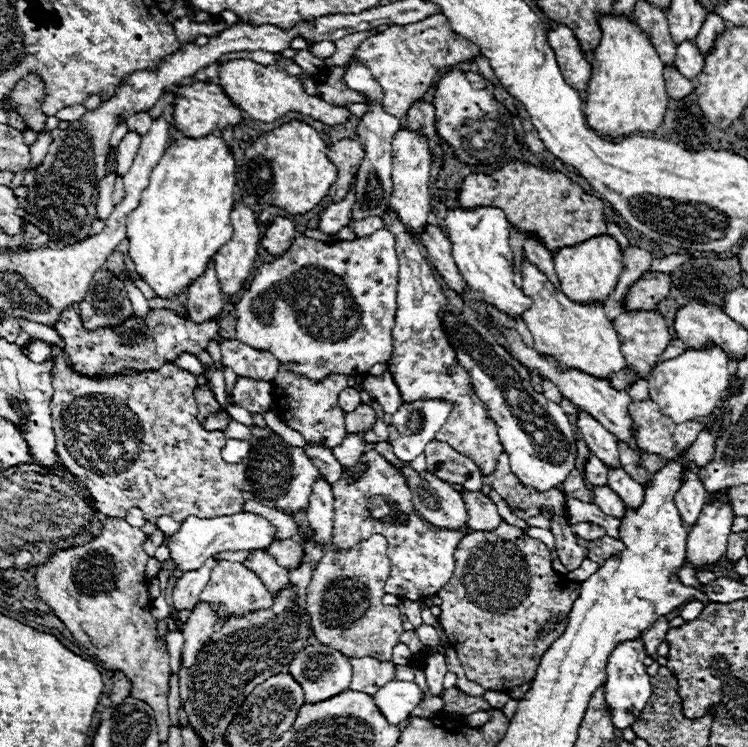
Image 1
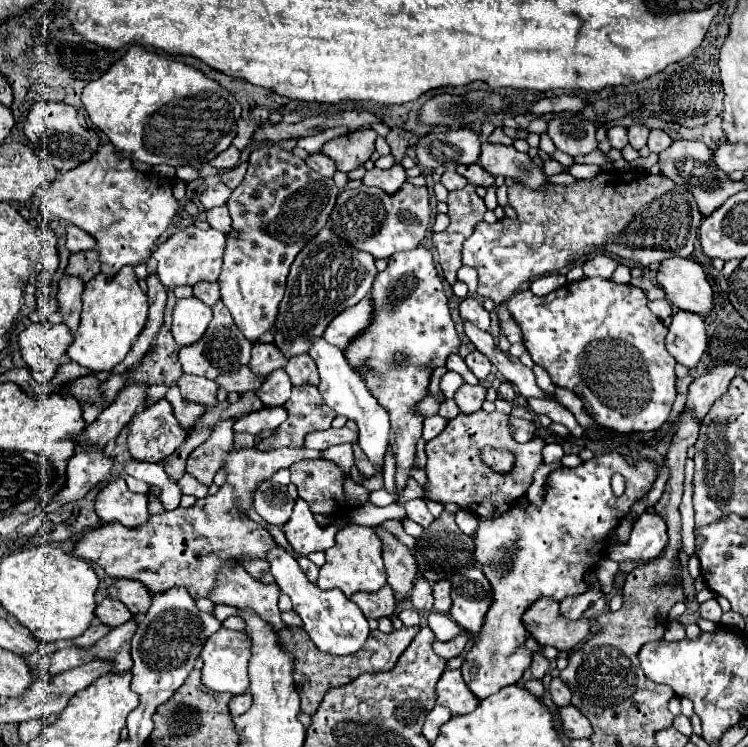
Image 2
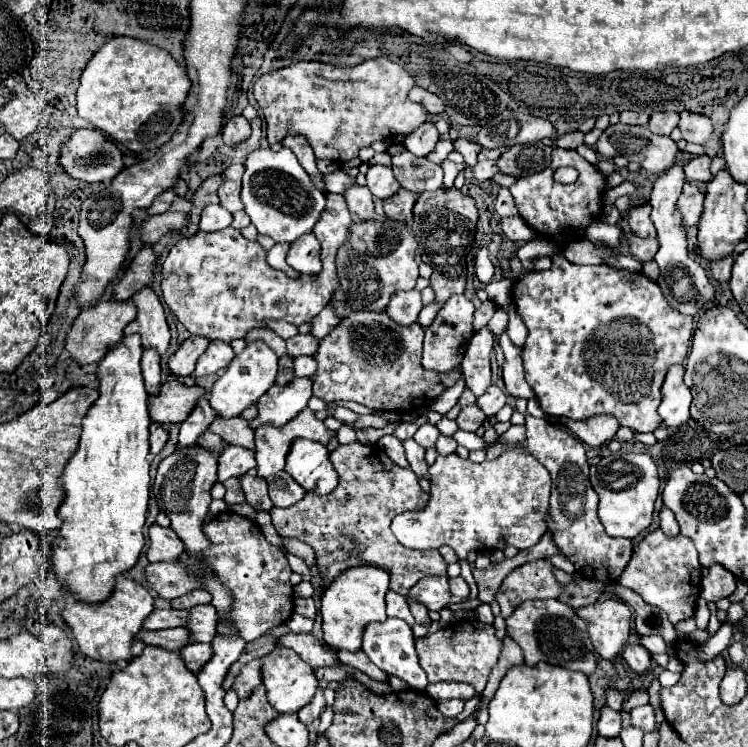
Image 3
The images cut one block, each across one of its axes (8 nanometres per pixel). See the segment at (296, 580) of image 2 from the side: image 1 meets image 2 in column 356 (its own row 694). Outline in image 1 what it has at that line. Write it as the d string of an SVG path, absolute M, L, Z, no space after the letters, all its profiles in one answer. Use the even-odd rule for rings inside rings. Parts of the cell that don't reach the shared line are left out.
M638 636L634 640L620 642L608 660L608 680L604 682L606 700L608 700L608 706L612 708L612 724L618 730L632 726L632 720L640 714L640 708L644 708L644 704L648 702L648 696L652 694L650 676L646 674L646 666L644 666L646 656L648 654L644 648L644 640L642 636Z

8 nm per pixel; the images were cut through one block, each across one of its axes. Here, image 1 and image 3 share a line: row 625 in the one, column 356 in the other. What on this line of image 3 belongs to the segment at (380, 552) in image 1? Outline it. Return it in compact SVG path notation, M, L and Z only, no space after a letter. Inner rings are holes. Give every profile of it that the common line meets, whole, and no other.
M384 310L350 312L324 340L320 340L320 348L314 354L318 362L314 396L322 398L324 402L354 400L370 410L414 414L462 378L460 368L446 374L424 370L420 364L422 338L424 328L418 322L404 328Z

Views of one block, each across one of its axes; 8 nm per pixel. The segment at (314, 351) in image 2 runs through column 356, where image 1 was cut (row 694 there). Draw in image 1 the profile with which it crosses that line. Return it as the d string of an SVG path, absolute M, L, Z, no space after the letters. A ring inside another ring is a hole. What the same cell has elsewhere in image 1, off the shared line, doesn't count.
M392 680L386 684L386 688L380 688L380 692L374 694L376 706L380 712L384 712L386 720L390 724L400 724L408 714L422 702L424 692L414 682L400 682Z

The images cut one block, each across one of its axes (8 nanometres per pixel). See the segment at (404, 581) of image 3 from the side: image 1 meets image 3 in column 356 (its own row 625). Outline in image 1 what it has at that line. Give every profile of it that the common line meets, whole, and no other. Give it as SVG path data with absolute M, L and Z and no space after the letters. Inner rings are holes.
M502 522L500 526L496 526L490 532L472 532L468 536L464 536L464 540L460 540L460 544L458 544L458 548L454 552L454 558L456 558L456 572L454 572L452 580L448 580L448 584L444 584L444 588L440 588L440 592L438 592L438 596L442 598L442 604L440 604L440 610L442 610L440 612L440 624L442 624L444 632L446 632L452 648L456 650L458 660L462 662L466 678L476 682L476 684L480 684L484 690L496 690L496 692L510 690L514 686L520 686L522 682L532 682L534 674L536 674L536 668L540 664L540 658L550 648L550 644L558 636L562 636L562 632L566 628L572 604L580 596L580 584L560 584L562 576L552 568L552 564L550 564L550 550L544 546L544 542L528 538L520 528L516 528L516 526L508 524L508 522Z

